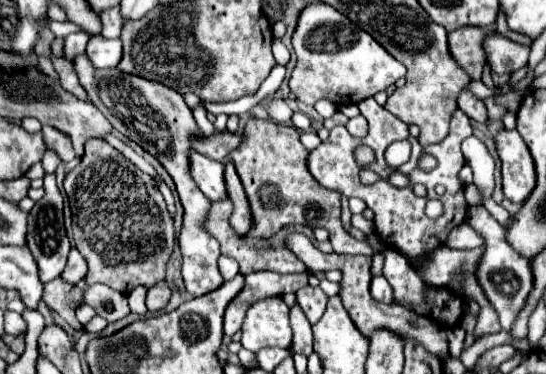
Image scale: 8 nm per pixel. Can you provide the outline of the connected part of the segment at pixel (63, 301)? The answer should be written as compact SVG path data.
M56 278L44 284L42 300L48 304L48 308L58 312L70 326L80 326L76 318L76 308L84 304L84 292L78 286L72 286L62 278Z

